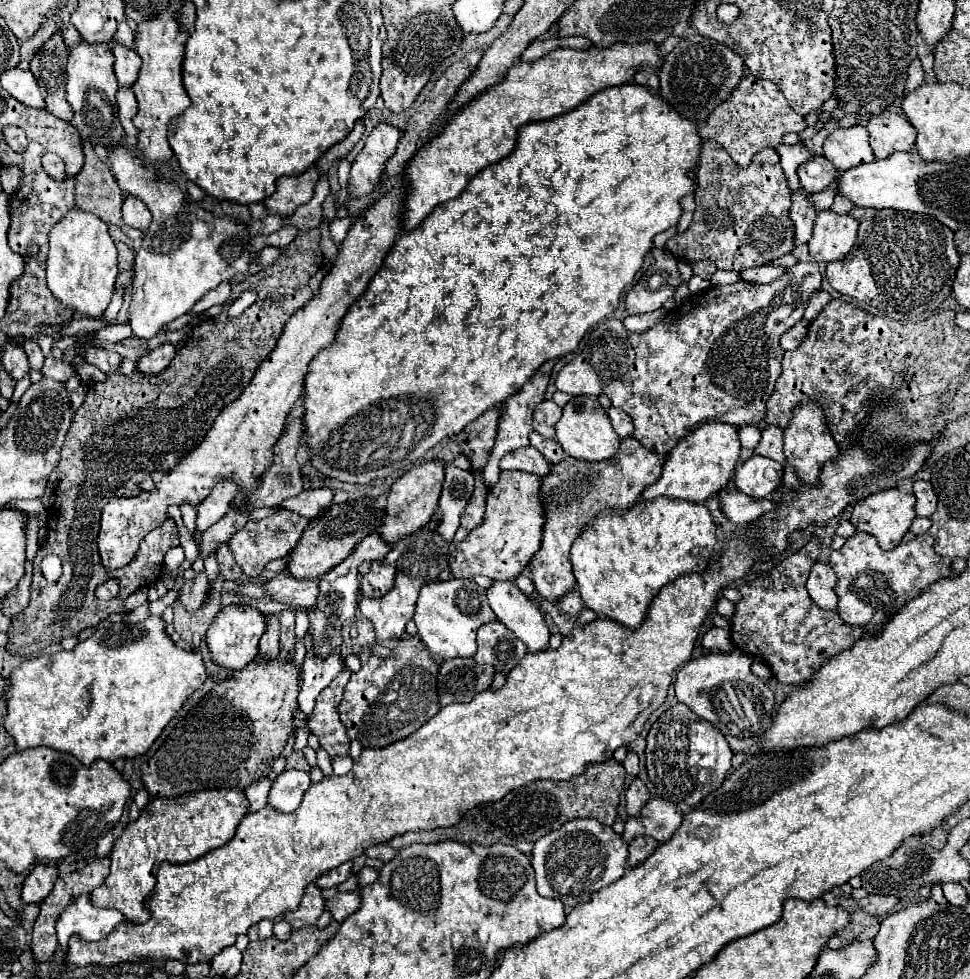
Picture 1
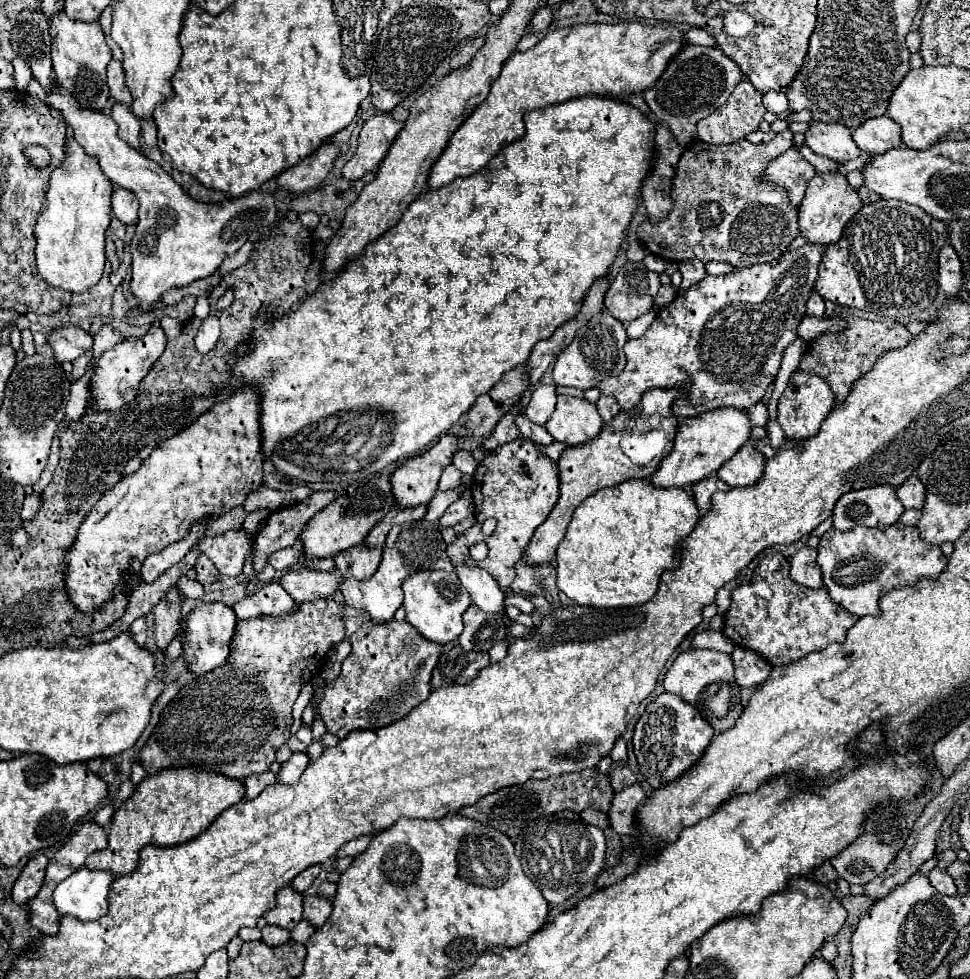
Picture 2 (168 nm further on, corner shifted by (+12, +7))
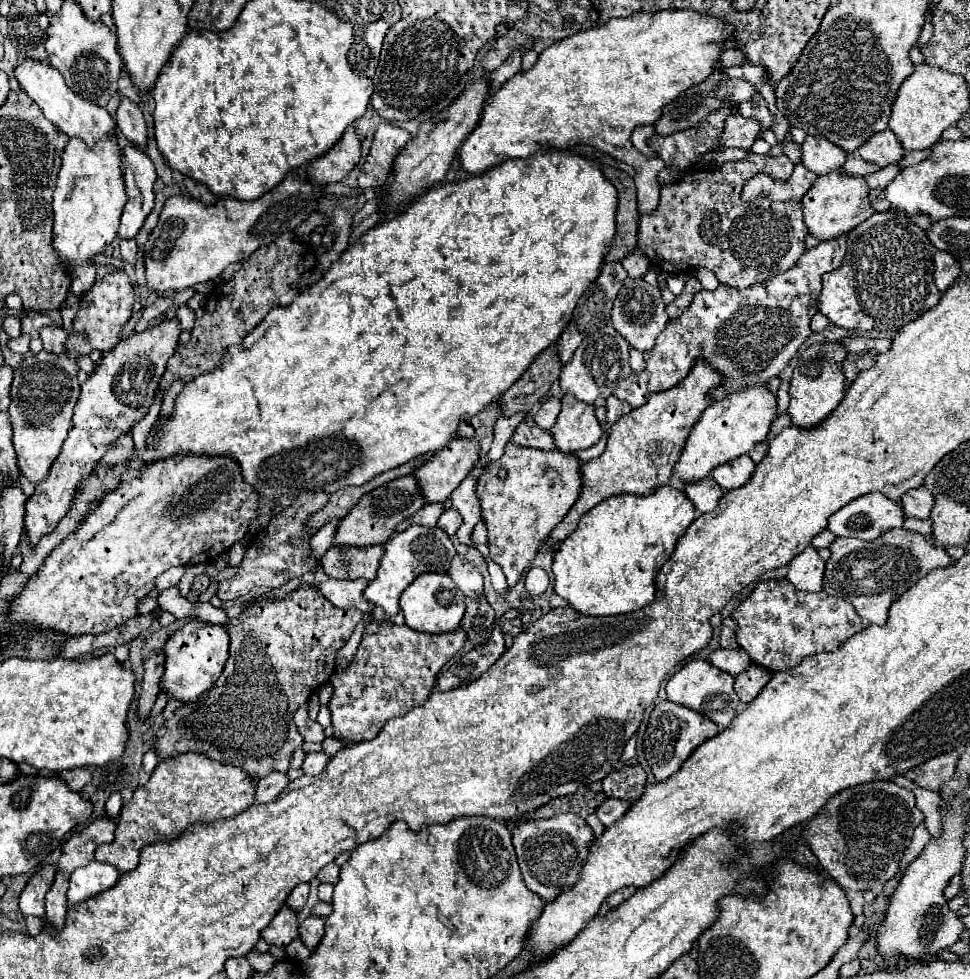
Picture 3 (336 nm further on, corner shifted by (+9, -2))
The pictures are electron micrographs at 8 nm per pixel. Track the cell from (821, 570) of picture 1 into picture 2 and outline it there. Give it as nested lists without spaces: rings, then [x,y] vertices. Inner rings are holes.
[[[804,547],[794,557],[790,557],[790,577],[808,589],[822,587],[822,573],[816,565],[816,549]]]

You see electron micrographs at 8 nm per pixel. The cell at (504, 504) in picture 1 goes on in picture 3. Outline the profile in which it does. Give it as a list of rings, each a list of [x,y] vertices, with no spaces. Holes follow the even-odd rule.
[[[509,442],[501,460],[485,466],[477,480],[477,496],[483,508],[491,560],[501,566],[509,588],[513,588],[527,572],[541,544],[577,502],[579,492],[581,462],[575,454],[565,454],[561,450],[521,448]],[[501,466],[509,472],[505,480],[497,478]]]

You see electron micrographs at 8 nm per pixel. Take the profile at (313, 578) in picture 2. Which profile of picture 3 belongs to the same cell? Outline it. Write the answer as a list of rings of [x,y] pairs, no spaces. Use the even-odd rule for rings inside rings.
[[[325,580],[321,584],[317,584],[317,588],[323,592],[323,596],[337,608],[357,608],[361,612],[371,612],[375,608],[375,604],[371,604],[365,596],[363,596],[363,590],[367,588],[367,580]]]

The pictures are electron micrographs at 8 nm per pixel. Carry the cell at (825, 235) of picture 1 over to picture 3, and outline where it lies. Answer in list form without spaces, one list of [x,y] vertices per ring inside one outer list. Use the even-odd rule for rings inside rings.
[[[833,170],[823,176],[817,176],[809,192],[803,196],[803,212],[805,212],[803,220],[809,228],[809,234],[813,234],[819,240],[827,240],[853,230],[857,224],[865,222],[875,212],[867,196],[869,186],[865,182],[865,176],[851,176],[845,174],[843,170]]]

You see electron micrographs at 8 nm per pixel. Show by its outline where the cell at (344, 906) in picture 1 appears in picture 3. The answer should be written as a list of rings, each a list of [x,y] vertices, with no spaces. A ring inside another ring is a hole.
[[[309,916],[305,922],[299,924],[299,936],[307,950],[313,952],[317,948],[317,944],[323,938],[323,926],[325,926],[325,918],[321,916]]]

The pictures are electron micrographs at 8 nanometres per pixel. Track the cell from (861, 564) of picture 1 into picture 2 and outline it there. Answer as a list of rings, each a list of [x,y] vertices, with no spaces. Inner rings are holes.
[[[900,521],[884,531],[870,527],[856,527],[852,531],[832,529],[822,535],[818,545],[824,587],[834,603],[856,617],[876,615],[880,611],[880,597],[892,589],[916,585],[920,579],[936,579],[944,571],[946,561],[940,547],[920,539],[918,527],[908,527]]]

